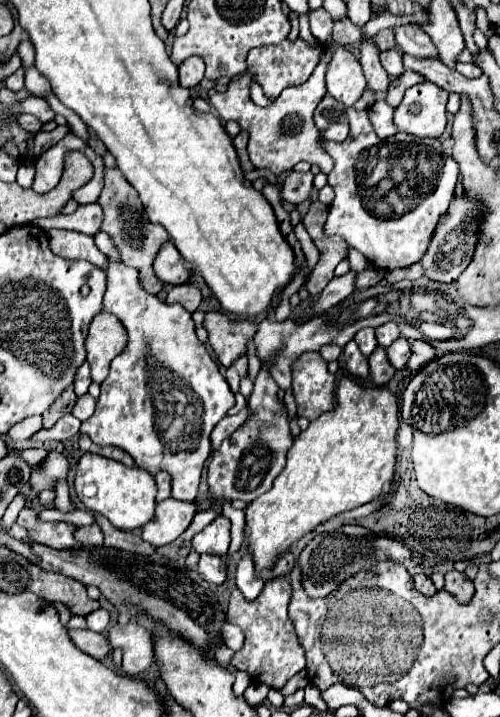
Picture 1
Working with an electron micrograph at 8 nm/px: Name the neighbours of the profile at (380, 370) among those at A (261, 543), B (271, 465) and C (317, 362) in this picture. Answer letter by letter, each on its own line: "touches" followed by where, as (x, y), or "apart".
A: touches (376, 386)
B: apart
C: apart

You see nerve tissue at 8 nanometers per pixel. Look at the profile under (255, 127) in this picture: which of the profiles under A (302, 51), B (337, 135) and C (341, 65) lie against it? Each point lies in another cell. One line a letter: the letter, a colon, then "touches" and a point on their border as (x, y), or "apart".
A: touches (306, 79)
B: touches (313, 118)
C: touches (327, 70)

